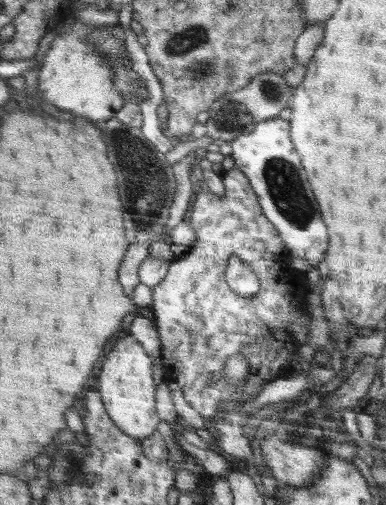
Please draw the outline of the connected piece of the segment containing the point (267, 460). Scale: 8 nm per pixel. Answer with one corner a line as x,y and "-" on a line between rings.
280,432
267,435
260,448
262,461
282,485
310,488
314,469
318,474
326,466
326,453
285,441

